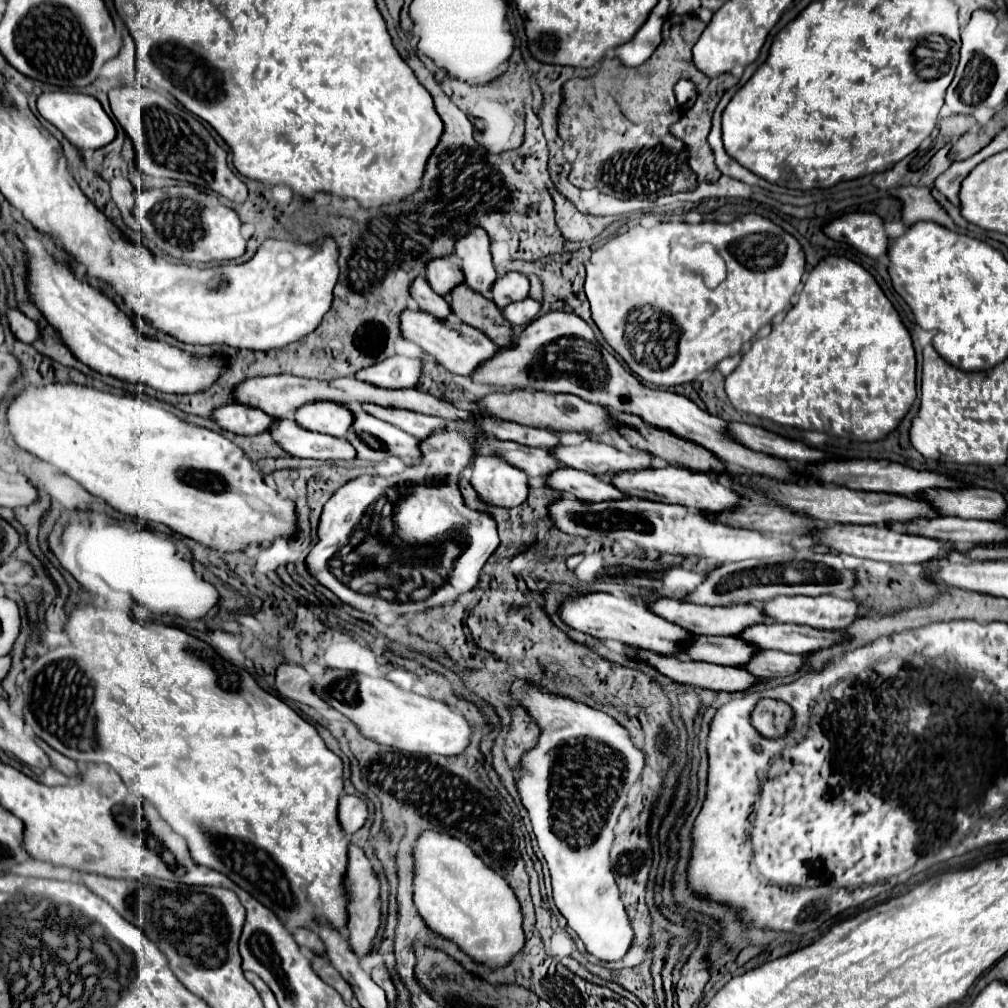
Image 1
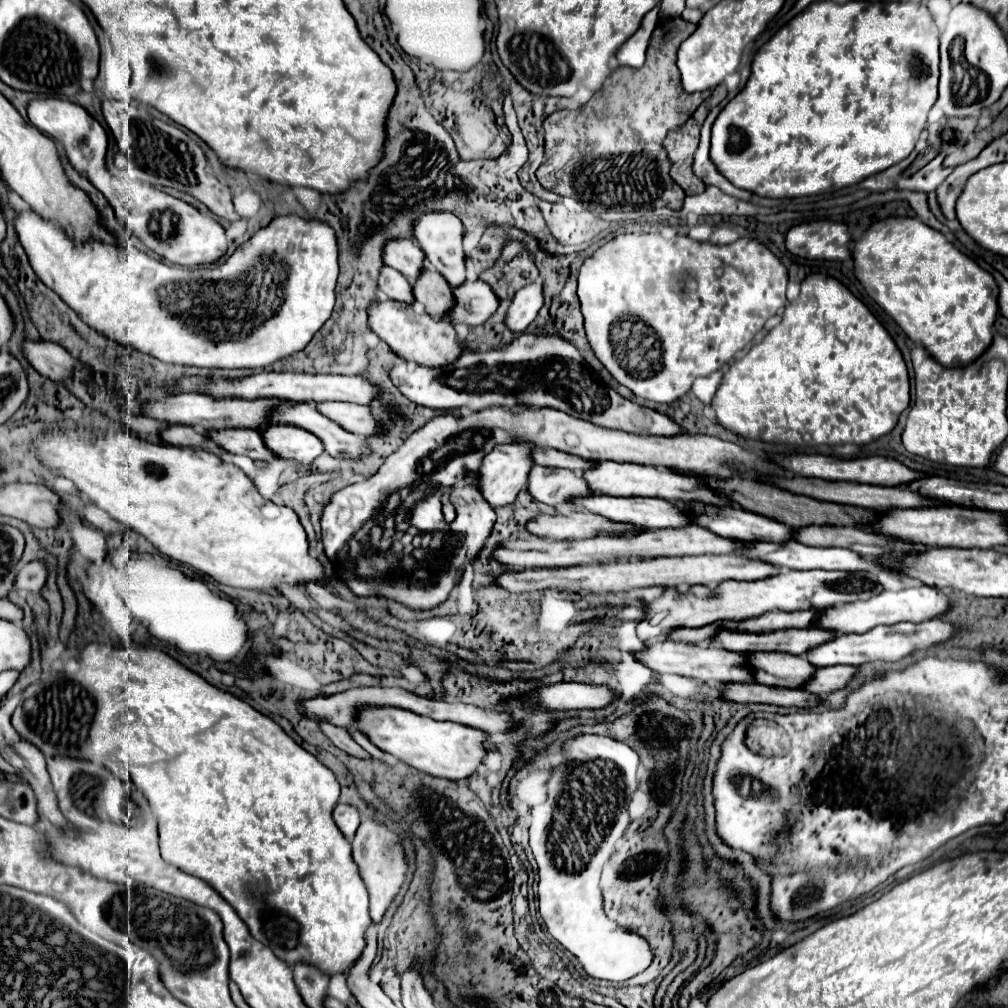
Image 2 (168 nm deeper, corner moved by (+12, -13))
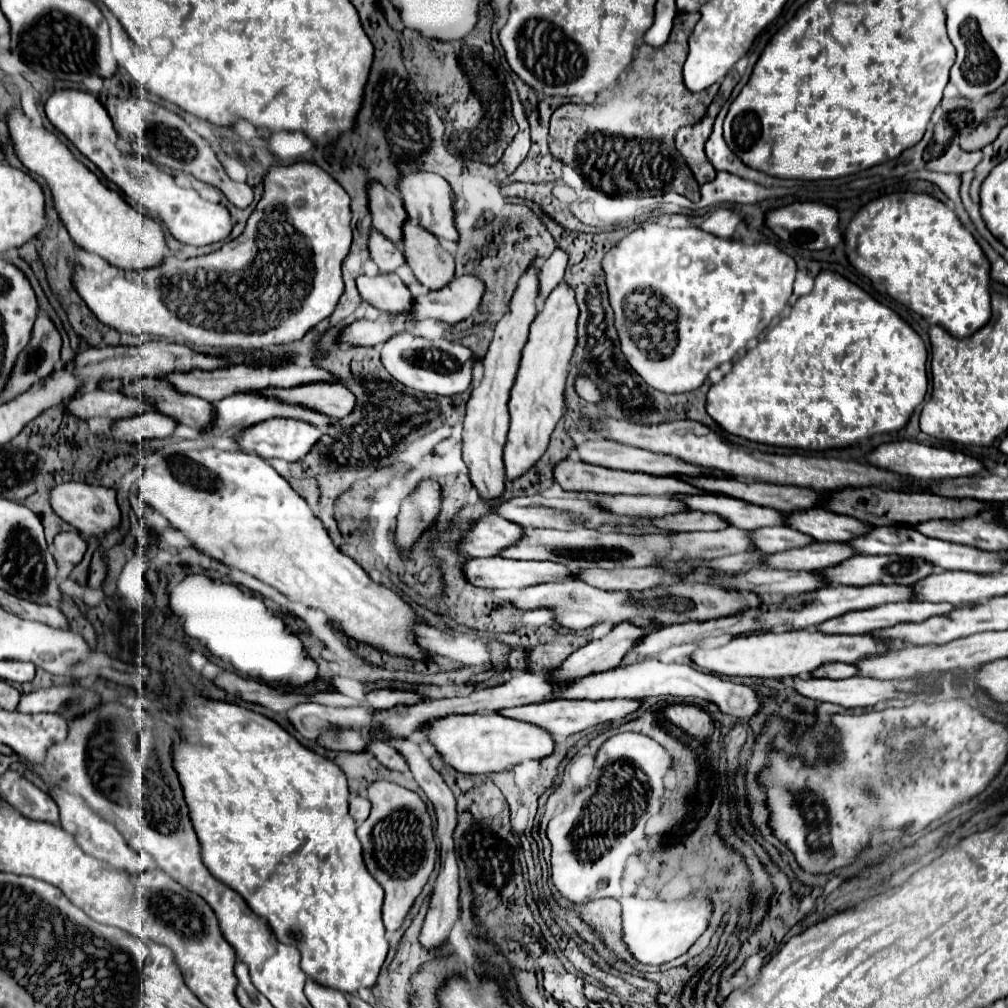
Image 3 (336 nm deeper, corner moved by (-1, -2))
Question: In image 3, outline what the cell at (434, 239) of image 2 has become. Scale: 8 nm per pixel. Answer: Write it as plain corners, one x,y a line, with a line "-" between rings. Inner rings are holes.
415,171
415,173
407,173
401,177
399,181
399,193
405,205
405,211
409,215
409,219
425,229
429,229
433,235
437,237
445,237
447,241
457,241
457,229
453,223
453,191
449,187
449,183
435,175
435,173
425,173
425,171

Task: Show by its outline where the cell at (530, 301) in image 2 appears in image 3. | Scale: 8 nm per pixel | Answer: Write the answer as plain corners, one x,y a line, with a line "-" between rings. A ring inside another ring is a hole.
557,247
551,253
551,257
541,265
541,275
539,275
539,297
541,299
545,299
559,285
559,281
563,281
567,261
569,261
569,255
565,253
565,249

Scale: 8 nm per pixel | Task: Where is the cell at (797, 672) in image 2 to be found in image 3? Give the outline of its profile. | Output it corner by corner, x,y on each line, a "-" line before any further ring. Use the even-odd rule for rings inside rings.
829,663
829,665
821,665
819,669
813,671
815,677
829,677
829,679
847,679
847,677
855,677
857,667
855,665
847,665
847,663

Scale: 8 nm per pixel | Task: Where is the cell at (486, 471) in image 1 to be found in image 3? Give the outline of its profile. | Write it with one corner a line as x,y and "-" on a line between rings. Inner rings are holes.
561,281
545,299
543,311
535,317
529,341
523,349
523,357
519,363
517,379
511,389
509,413
511,413
511,429
507,435
503,463
507,471
507,479
521,477
531,465
539,461
549,445
549,437
563,415
565,401
565,381
569,371
569,361
573,357
573,349
577,345
577,317
579,309
575,303
573,289

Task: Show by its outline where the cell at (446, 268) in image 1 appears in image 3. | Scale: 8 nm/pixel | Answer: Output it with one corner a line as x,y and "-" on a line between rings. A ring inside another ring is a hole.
369,181
369,209
373,227
389,241
401,245
401,225
407,217
401,195
385,189
379,181

